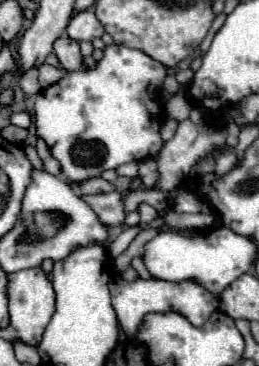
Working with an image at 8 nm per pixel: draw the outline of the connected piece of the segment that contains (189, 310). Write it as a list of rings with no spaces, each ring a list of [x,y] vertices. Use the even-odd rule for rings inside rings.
[[[112,278],[110,294],[112,294],[112,306],[118,314],[118,322],[126,338],[136,336],[146,314],[178,312],[184,318],[188,318],[192,326],[202,326],[212,316],[212,312],[218,310],[218,300],[212,294],[206,294],[206,290],[202,290],[202,286],[198,286],[196,282],[180,282],[178,286],[174,286],[174,282],[162,282],[156,278],[152,280],[138,278],[136,282],[124,282],[122,278]]]

